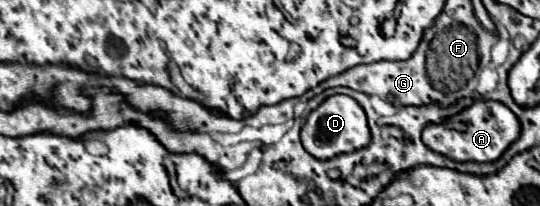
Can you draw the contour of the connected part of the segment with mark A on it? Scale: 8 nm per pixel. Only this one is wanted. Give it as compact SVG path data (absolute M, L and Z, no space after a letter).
M475 101L469 109L447 119L441 125L429 125L423 131L423 143L457 163L475 161L475 163L493 163L507 151L507 147L519 139L521 125L519 119L499 101Z

